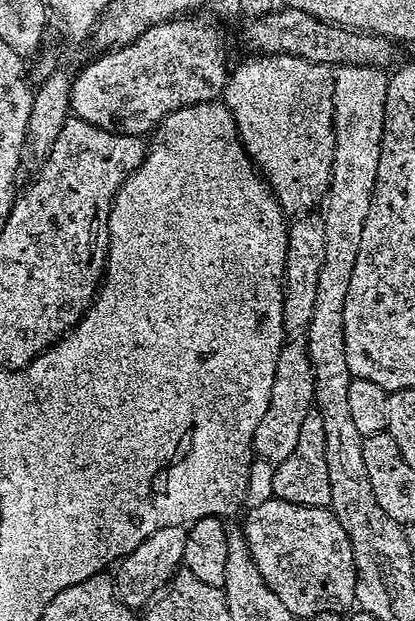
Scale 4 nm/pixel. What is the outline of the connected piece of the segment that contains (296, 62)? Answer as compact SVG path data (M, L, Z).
M270 55L265 59L254 59L258 61L246 61L243 65L233 66L232 72L227 76L226 79L226 88L224 90L224 104L226 110L230 113L232 119L236 123L236 127L238 128L238 139L242 142L242 146L246 148L246 154L249 155L250 160L254 163L254 168L258 170L263 181L266 182L267 185L270 186L270 192L273 193L274 198L278 200L278 205L283 211L287 214L294 213L297 209L304 209L300 211L310 211L314 204L321 202L323 198L327 196L328 190L330 188L330 172L332 171L332 165L334 163L334 83L331 77L331 74L328 72L327 66L322 63L315 63L313 61L305 61L302 57L287 57L285 55Z

